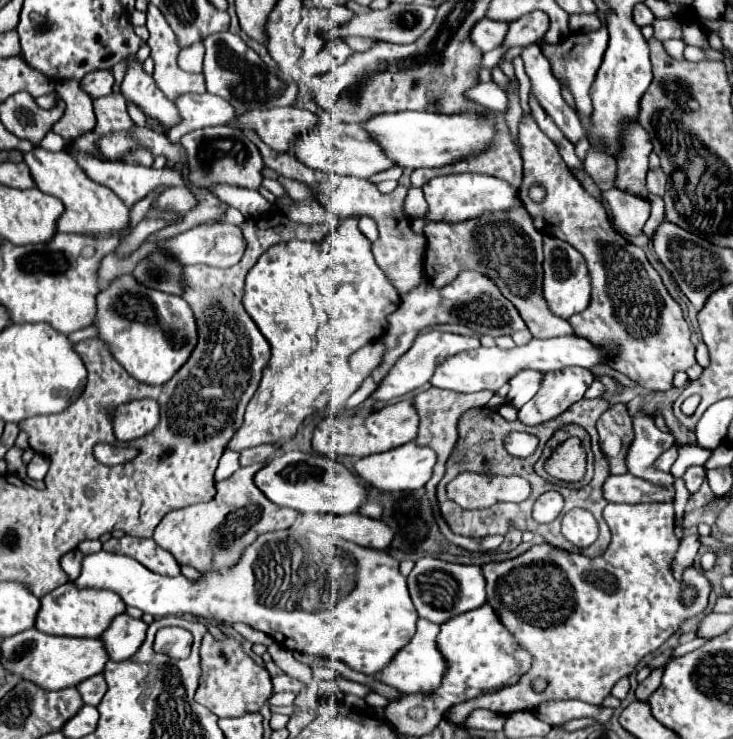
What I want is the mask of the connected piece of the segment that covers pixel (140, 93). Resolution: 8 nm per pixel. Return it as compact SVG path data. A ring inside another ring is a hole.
M135 55L123 59L127 63L125 79L121 83L121 91L127 101L133 101L143 109L147 117L157 119L165 129L171 129L179 121L179 111L175 103L171 103L163 91L157 89L151 75L143 71L143 63L135 59Z

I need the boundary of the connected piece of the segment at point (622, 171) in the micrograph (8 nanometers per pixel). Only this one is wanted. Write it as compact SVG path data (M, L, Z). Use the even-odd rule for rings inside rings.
M629 121L629 125L623 125L623 149L617 163L617 189L627 191L631 195L639 195L647 199L649 191L645 187L645 175L649 171L649 155L653 151L653 145L641 125L635 125L635 121Z

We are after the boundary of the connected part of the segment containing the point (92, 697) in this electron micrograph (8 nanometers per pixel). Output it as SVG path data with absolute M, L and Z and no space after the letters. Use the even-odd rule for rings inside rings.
M95 675L95 677L89 677L83 683L79 683L77 685L77 691L81 693L81 697L83 697L83 701L87 705L97 707L99 701L103 699L105 691L107 691L107 683L105 683L105 679L101 675Z

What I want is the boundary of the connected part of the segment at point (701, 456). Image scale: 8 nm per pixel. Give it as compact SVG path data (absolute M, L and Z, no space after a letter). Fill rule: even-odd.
M675 441L675 447L679 449L679 457L677 457L675 465L671 467L673 477L683 477L683 471L687 471L687 467L699 465L699 461L707 461L713 453L697 443L677 443Z

